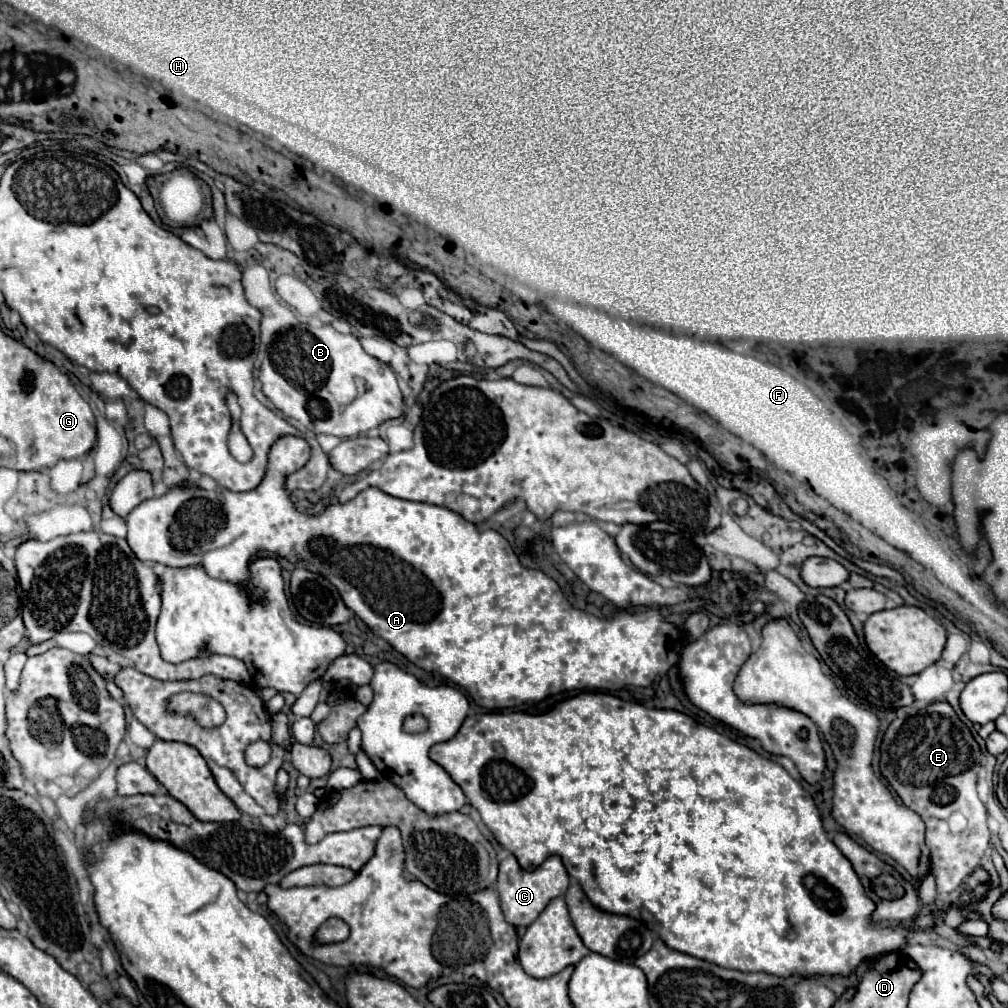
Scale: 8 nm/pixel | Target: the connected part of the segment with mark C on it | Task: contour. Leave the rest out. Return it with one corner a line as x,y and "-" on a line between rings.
508,856
500,862
496,890
500,896
500,906
502,906
506,922
512,926
530,926
552,898
566,894
568,872
558,856
550,856
548,860
544,860
544,864
538,866
534,872
522,870
518,860
514,856

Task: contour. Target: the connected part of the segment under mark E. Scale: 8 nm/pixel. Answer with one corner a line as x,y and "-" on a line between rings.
936,702
912,716
898,716
890,722
880,746
880,772
902,798
904,806
918,812
926,824
926,846
932,856
932,874
936,876
938,896
936,908
944,908
946,894
968,876
990,846
990,830
986,826
986,806
976,794
976,772
980,768
980,746
970,730
962,724
950,704

